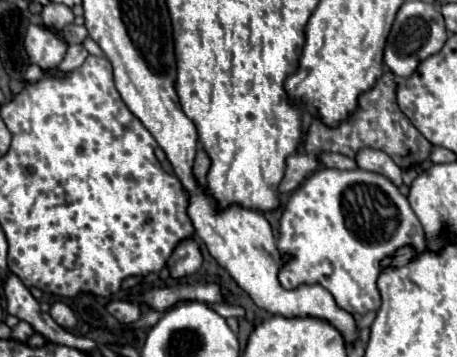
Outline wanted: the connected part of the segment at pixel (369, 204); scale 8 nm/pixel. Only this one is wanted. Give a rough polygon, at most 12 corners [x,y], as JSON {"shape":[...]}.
{"shape":[[314,171],[288,199],[280,283],[366,315],[380,259],[426,247],[382,175]]}

